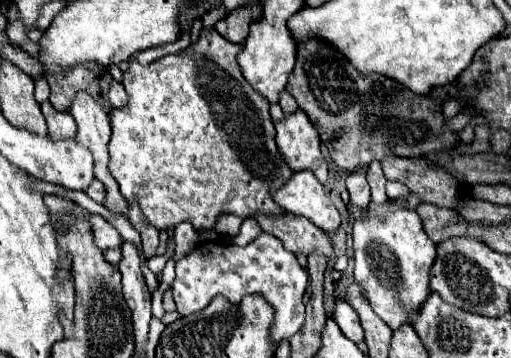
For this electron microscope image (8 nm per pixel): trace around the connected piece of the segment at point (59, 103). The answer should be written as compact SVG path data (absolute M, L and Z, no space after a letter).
M96 62L78 64L74 68L70 68L68 72L60 74L60 76L48 76L46 80L50 84L48 100L56 110L68 112L68 108L78 92L86 92L86 94L94 96L94 100L98 100L102 104L102 108L106 108L106 112L112 110L108 96L106 96L112 76L110 76L108 68L104 68Z

